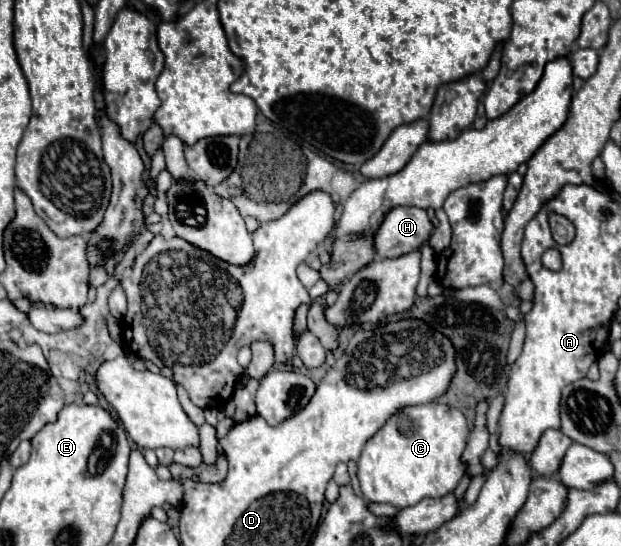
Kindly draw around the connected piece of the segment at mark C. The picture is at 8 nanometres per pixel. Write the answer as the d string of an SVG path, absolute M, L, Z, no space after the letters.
M426 403L400 409L362 449L356 475L364 497L402 509L416 505L424 497L444 497L452 493L464 475L460 455L466 447L466 437L468 423L454 407Z

